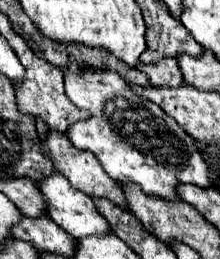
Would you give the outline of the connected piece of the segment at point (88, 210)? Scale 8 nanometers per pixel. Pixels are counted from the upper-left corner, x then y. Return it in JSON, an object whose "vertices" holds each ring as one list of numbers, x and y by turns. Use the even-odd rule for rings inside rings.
{"vertices":[[52,171,48,177,40,179,36,185,40,185,40,193,44,195,44,201,48,205,48,217,60,225,68,235,72,235,74,239,86,237,86,235,104,235,110,233,110,225,104,223,104,217,96,211,92,197,80,193,78,189,74,189,64,175,60,175,58,171]]}

